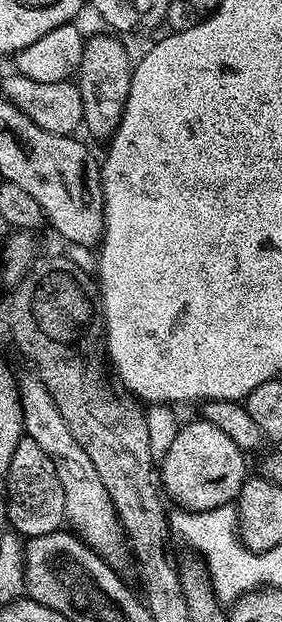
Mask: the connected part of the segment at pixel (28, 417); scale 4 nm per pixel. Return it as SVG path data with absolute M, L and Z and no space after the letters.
M27 370L24 376L18 377L19 401L23 411L23 430L28 437L37 442L53 466L57 466L57 478L61 478L61 490L65 490L65 510L67 520L73 525L74 531L81 537L83 543L102 556L108 564L119 566L129 556L129 544L123 533L123 526L119 521L119 511L113 506L109 498L109 490L105 490L105 482L97 475L97 469L81 450L81 442L73 438L73 430L61 418L61 410L57 410L57 402L53 402L53 394L45 390L45 382L35 375L34 371Z

